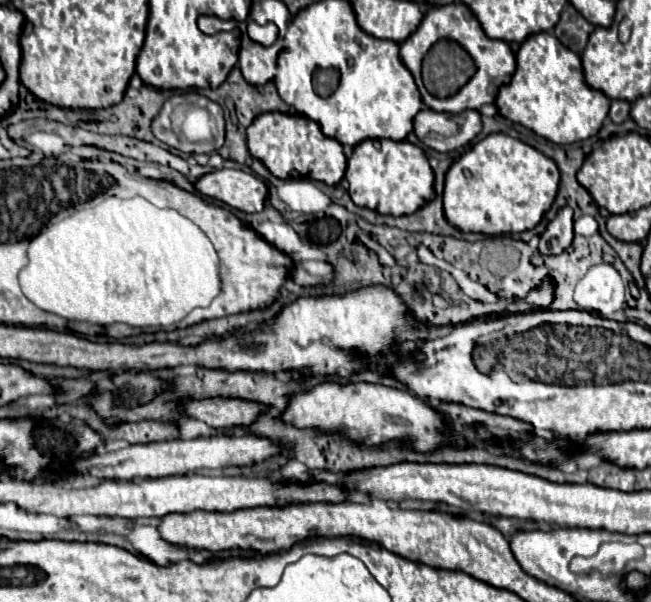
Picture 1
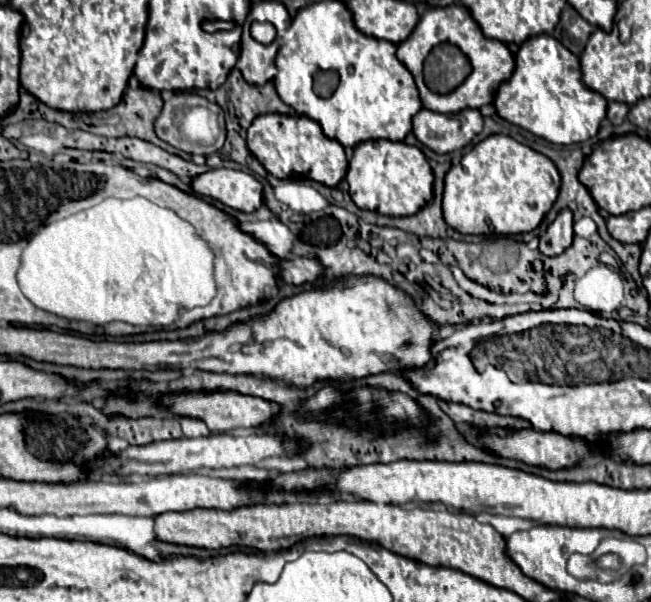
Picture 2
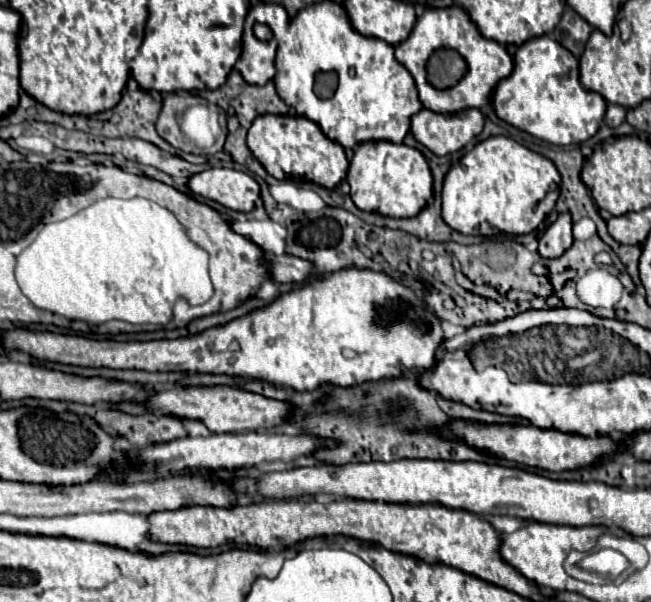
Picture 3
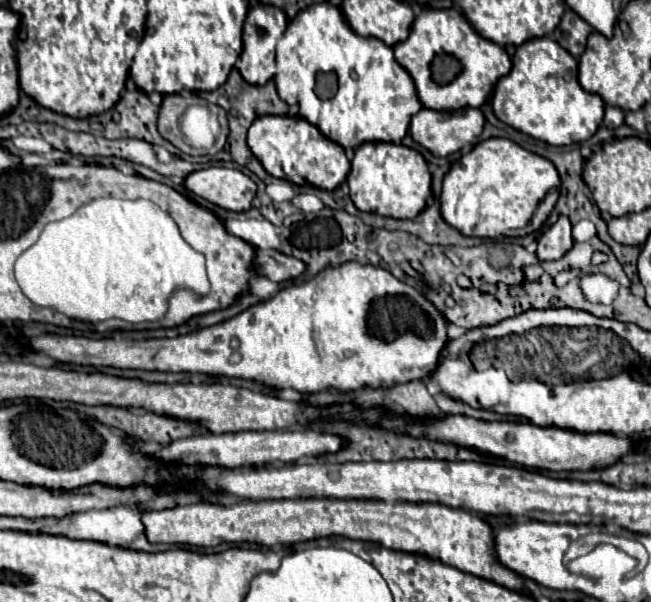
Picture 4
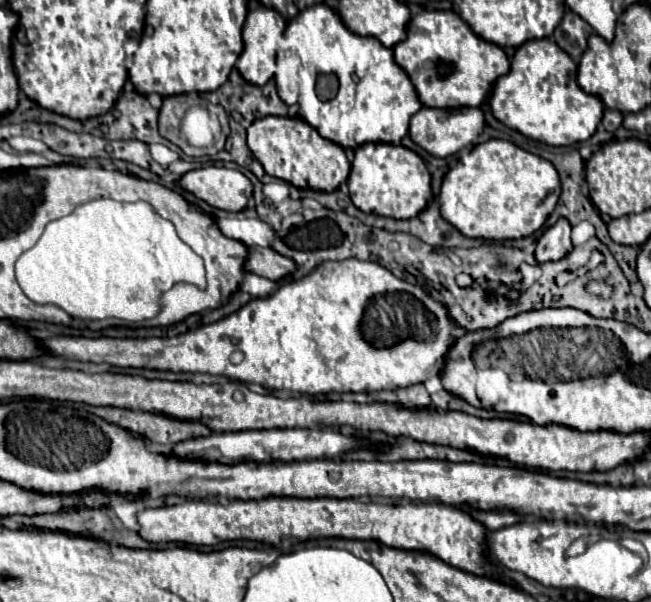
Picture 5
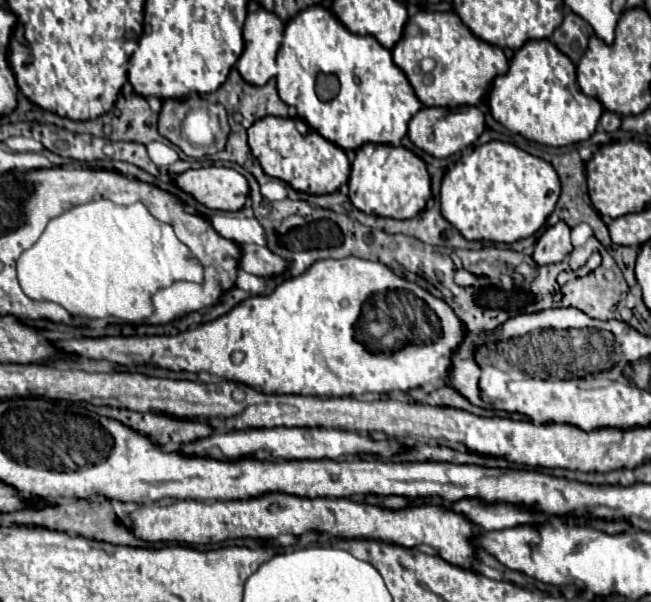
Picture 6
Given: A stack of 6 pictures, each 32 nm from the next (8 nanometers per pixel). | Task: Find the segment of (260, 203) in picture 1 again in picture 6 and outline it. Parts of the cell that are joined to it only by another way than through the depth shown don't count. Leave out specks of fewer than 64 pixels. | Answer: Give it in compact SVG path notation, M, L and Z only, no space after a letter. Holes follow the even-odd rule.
M224 166L186 170L176 178L176 184L208 208L230 212L244 208L250 196L248 180L240 172Z

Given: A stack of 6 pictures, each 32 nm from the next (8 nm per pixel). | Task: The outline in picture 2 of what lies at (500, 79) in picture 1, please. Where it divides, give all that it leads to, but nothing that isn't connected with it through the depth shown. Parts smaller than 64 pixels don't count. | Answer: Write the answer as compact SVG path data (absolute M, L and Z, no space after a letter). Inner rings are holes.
M450 4L446 8L432 8L432 10L428 10L420 18L418 26L408 36L408 40L402 42L402 44L398 44L396 56L412 72L412 76L416 80L416 86L420 90L420 98L422 98L424 108L436 110L436 112L442 112L442 114L454 114L454 112L464 110L466 106L468 108L480 108L484 104L492 104L498 86L504 84L506 80L510 80L510 76L514 72L514 56L510 54L508 46L504 42L500 42L500 40L486 38L482 34L480 26L476 24L476 20L472 18L472 14L468 12L468 8L462 6L462 4ZM440 42L456 44L470 58L470 62L472 62L472 74L464 80L464 84L460 84L454 92L450 92L446 96L440 96L440 94L430 92L426 88L424 80L422 80L422 64L424 64L424 58Z

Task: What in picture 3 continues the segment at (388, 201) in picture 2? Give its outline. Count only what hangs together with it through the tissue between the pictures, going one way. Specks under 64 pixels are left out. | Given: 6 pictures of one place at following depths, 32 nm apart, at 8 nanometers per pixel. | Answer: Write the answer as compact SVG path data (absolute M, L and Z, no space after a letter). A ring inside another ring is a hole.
M388 140L362 142L354 150L346 176L352 202L366 212L378 212L392 218L416 216L432 200L432 172L418 148L394 144Z

